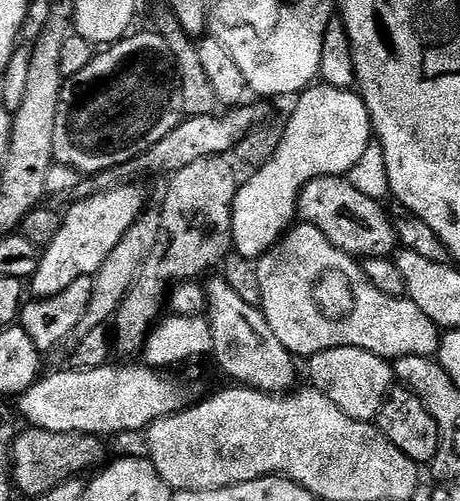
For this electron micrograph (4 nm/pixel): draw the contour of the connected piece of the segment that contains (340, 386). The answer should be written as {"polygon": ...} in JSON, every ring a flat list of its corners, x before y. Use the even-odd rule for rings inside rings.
{"polygon":[[329,348,317,352,309,359,311,366,310,385,320,390,345,416,353,416,353,420,374,423,378,419,383,401,393,385,393,366,386,358,379,358,373,352,361,348]]}

